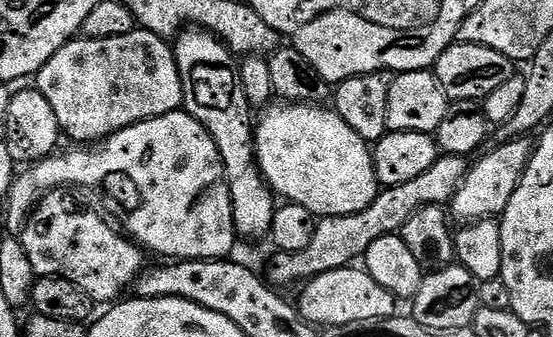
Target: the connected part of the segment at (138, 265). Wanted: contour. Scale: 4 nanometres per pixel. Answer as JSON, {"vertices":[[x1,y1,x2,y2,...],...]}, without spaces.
{"vertices":[[58,188,44,195,33,207,19,239,37,276,71,280,91,296,94,304,116,303,146,269,146,251,120,229,112,230,95,211,80,206,73,194]]}

